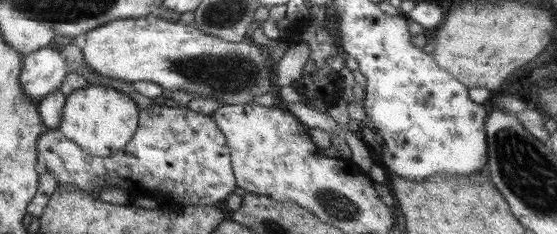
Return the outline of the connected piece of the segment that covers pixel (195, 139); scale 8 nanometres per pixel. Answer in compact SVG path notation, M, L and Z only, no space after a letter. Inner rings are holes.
M160 103L140 109L138 128L132 140L112 156L92 156L82 151L82 148L64 137L58 128L44 133L36 143L36 150L40 168L48 170L56 178L59 187L74 184L88 193L100 192L104 187L118 186L134 196L143 192L150 195L162 194L182 206L203 207L220 205L237 188L224 134L216 127L212 116L196 113L187 107L168 108Z

